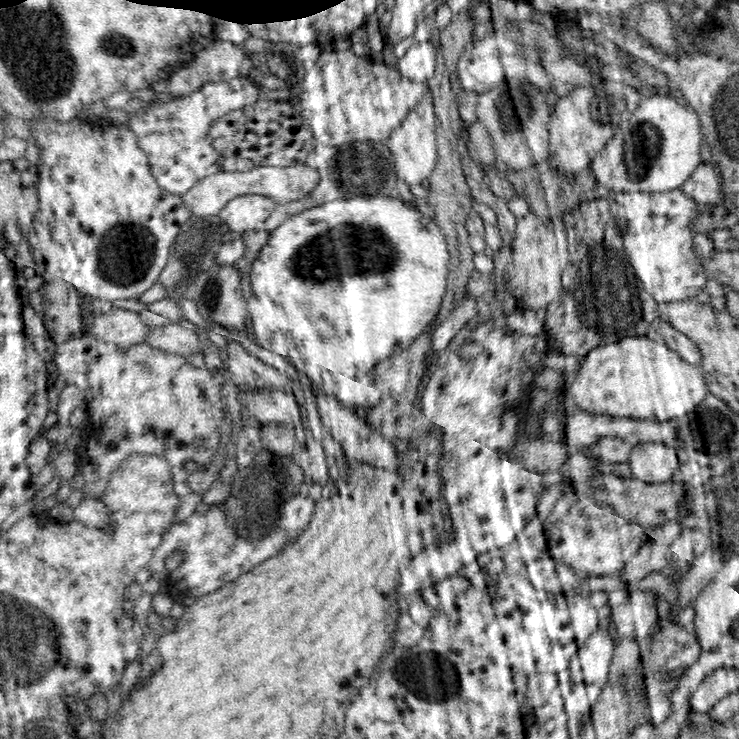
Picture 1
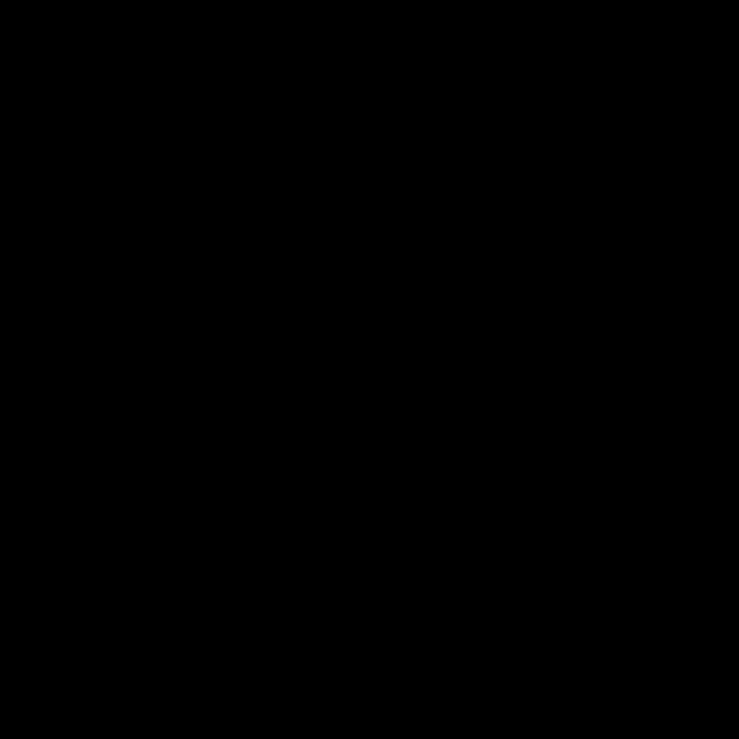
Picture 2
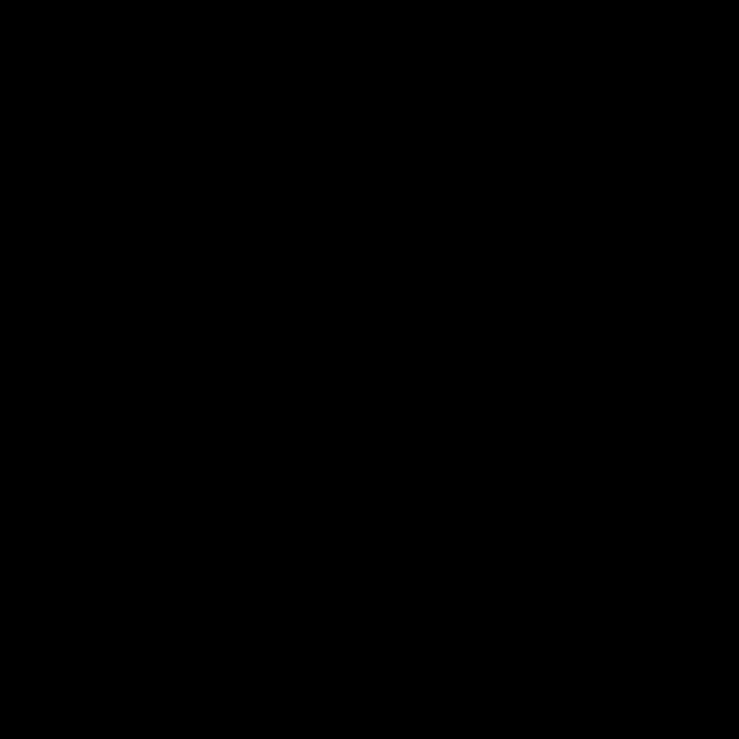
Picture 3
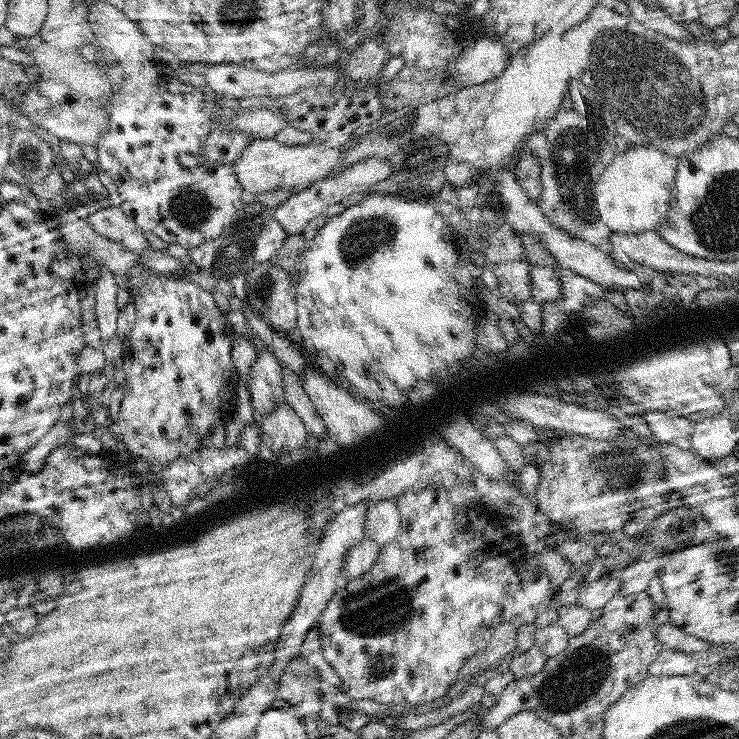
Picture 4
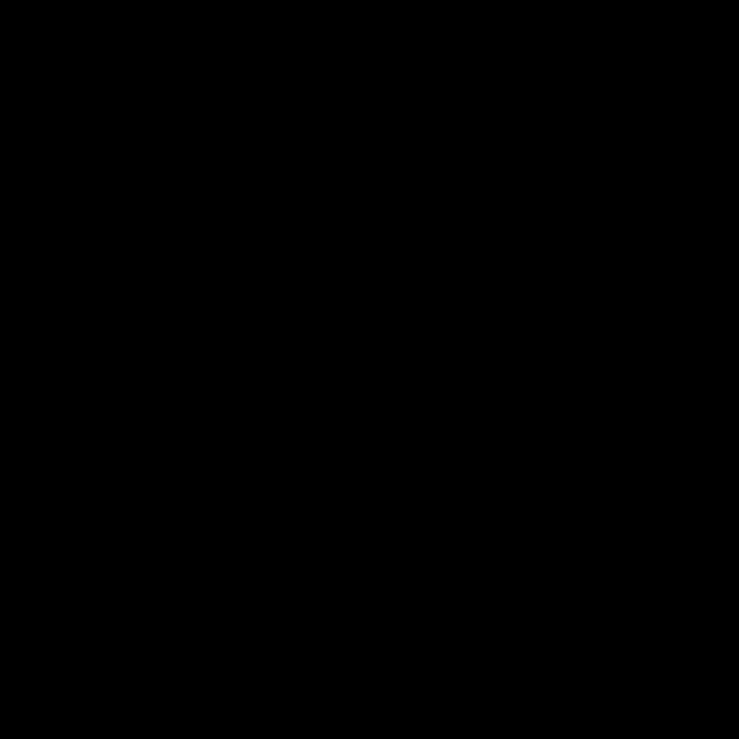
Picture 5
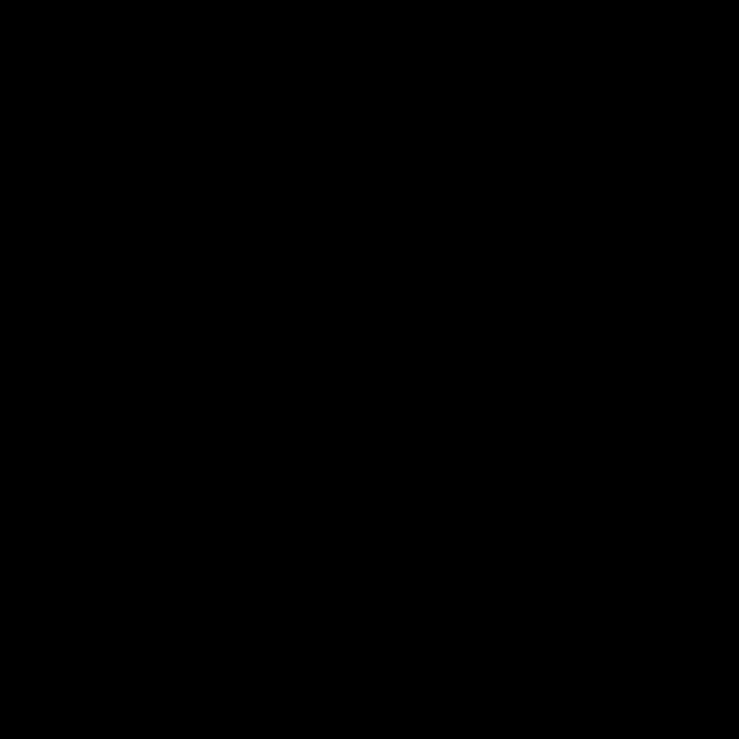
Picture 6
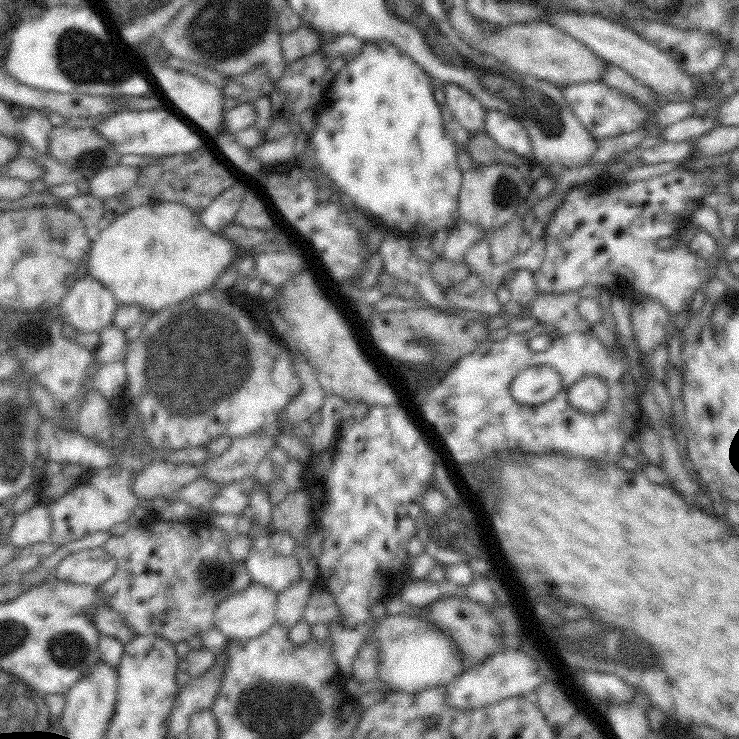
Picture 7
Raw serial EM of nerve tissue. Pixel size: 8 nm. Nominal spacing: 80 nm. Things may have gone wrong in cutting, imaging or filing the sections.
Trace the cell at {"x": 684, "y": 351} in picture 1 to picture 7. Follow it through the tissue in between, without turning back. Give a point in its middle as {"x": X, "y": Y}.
{"x": 116, "y": 180}

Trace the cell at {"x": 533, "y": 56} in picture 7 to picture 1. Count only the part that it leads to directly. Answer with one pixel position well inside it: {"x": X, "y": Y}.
{"x": 287, "y": 185}

